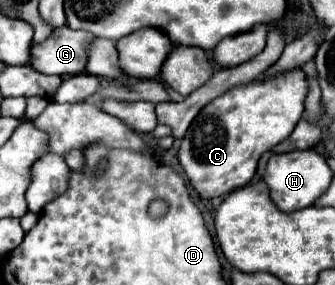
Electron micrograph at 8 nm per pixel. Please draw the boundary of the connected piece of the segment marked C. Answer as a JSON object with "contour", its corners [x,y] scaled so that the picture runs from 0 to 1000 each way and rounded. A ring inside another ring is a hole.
{"contour":[[[896,242],[806,270],[776,291],[699,305],[621,361],[561,446],[531,558],[573,656],[603,698],[675,684],[752,635],[782,537],[848,495],[907,389],[919,284]]]}

